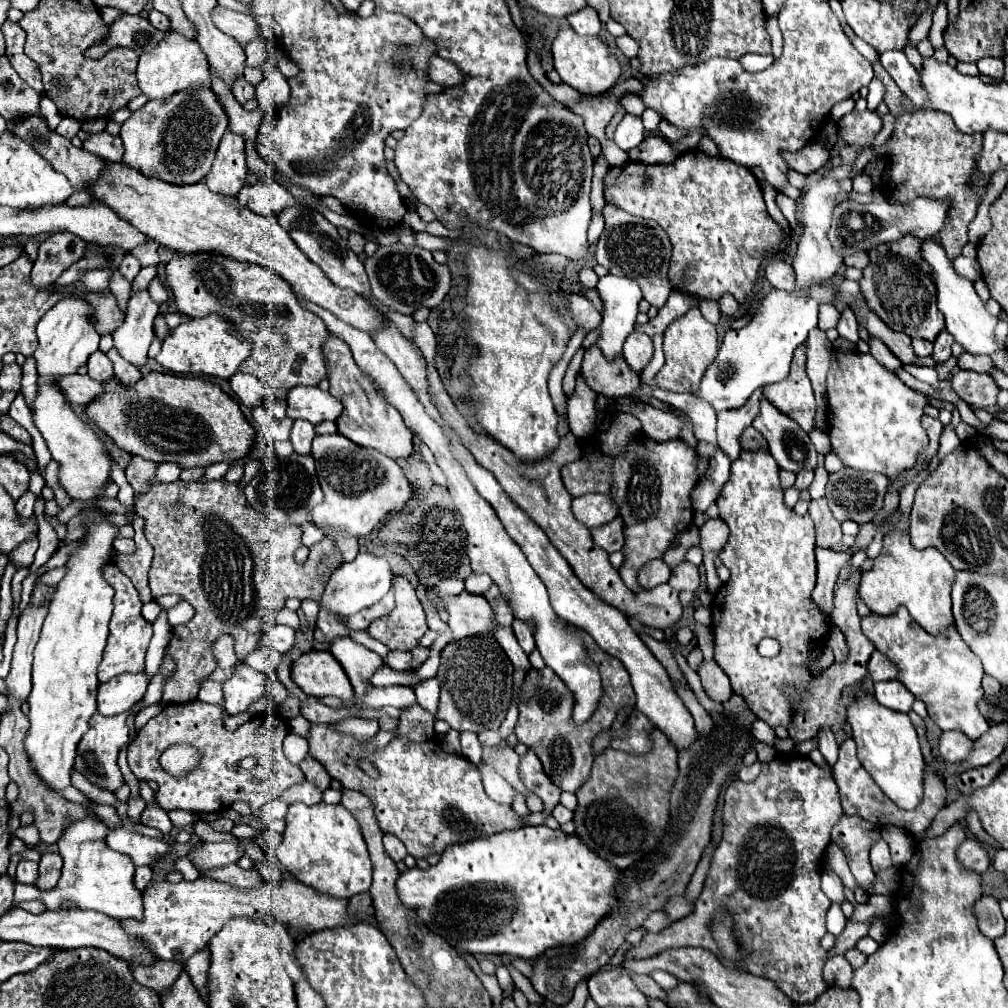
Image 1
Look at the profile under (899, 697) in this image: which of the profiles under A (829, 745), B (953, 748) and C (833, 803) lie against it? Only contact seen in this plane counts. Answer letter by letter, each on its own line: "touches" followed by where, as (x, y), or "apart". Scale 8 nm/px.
A: apart
B: apart
C: apart

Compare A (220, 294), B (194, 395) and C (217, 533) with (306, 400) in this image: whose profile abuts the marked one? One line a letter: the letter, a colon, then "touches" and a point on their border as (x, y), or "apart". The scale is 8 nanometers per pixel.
A: touches (302, 385)
B: apart
C: apart

